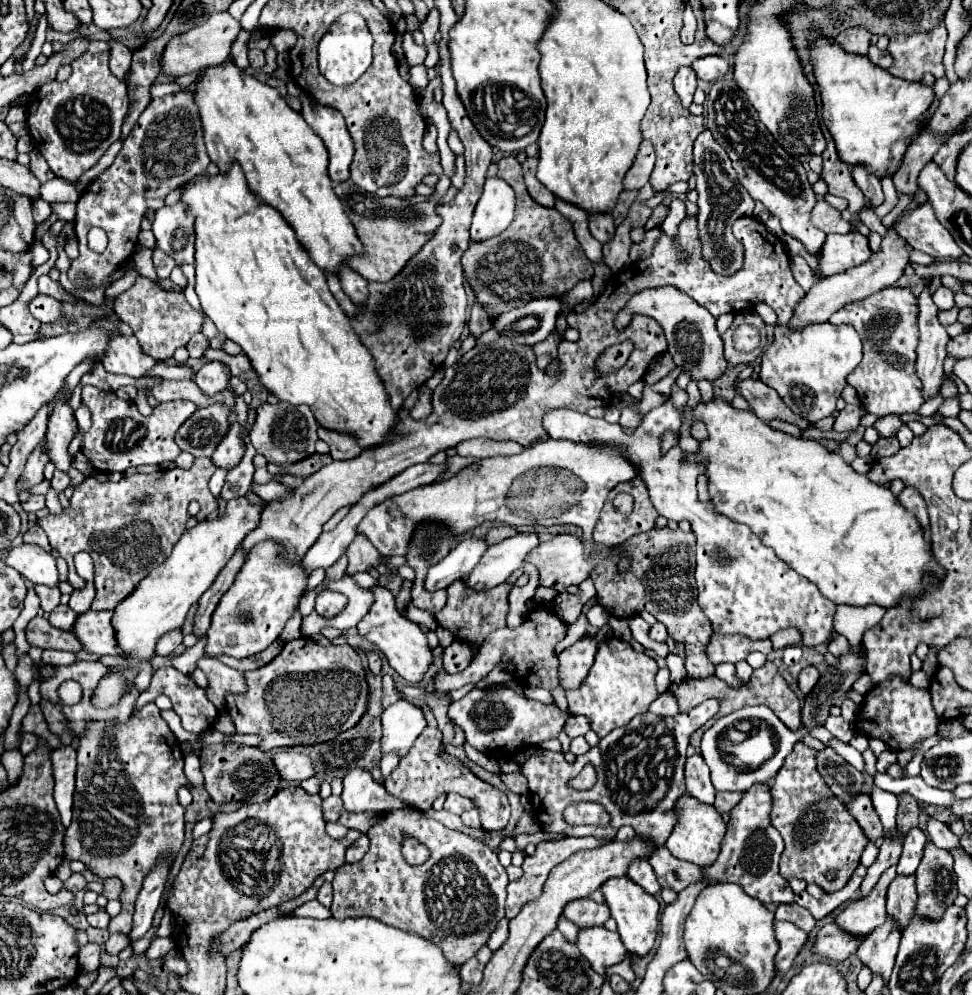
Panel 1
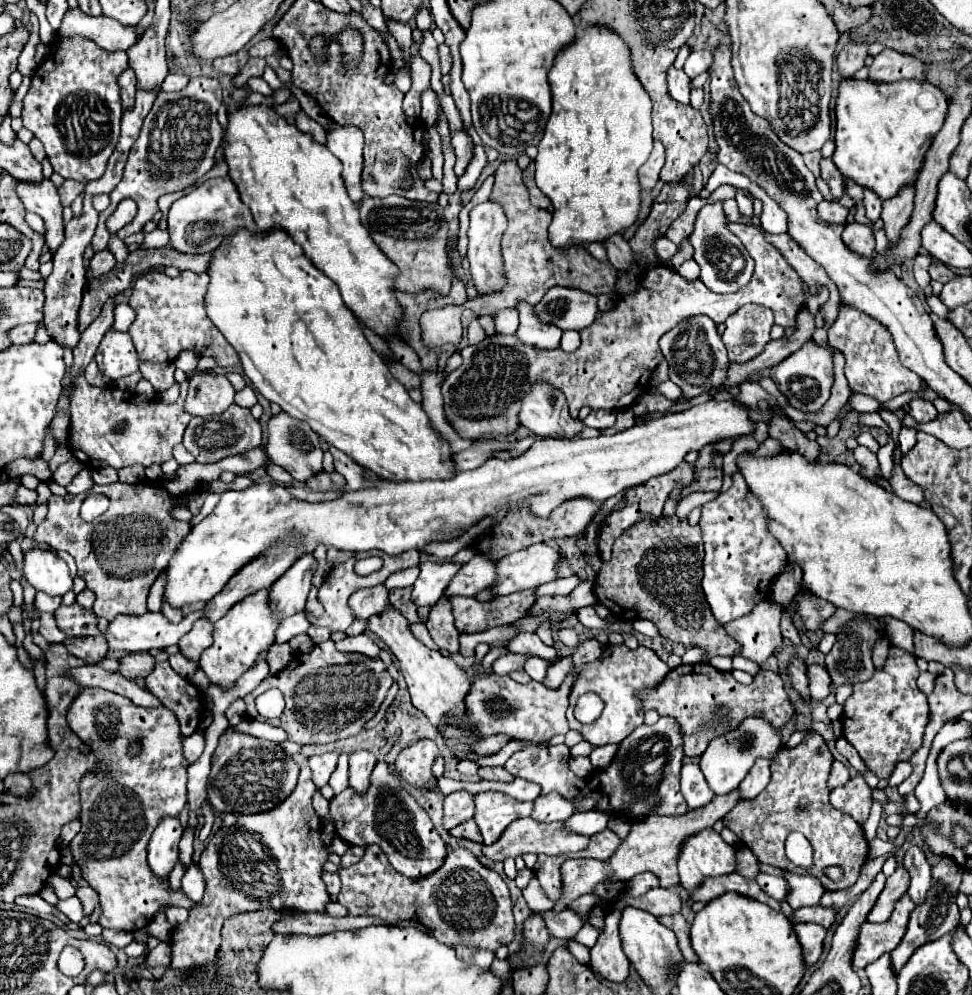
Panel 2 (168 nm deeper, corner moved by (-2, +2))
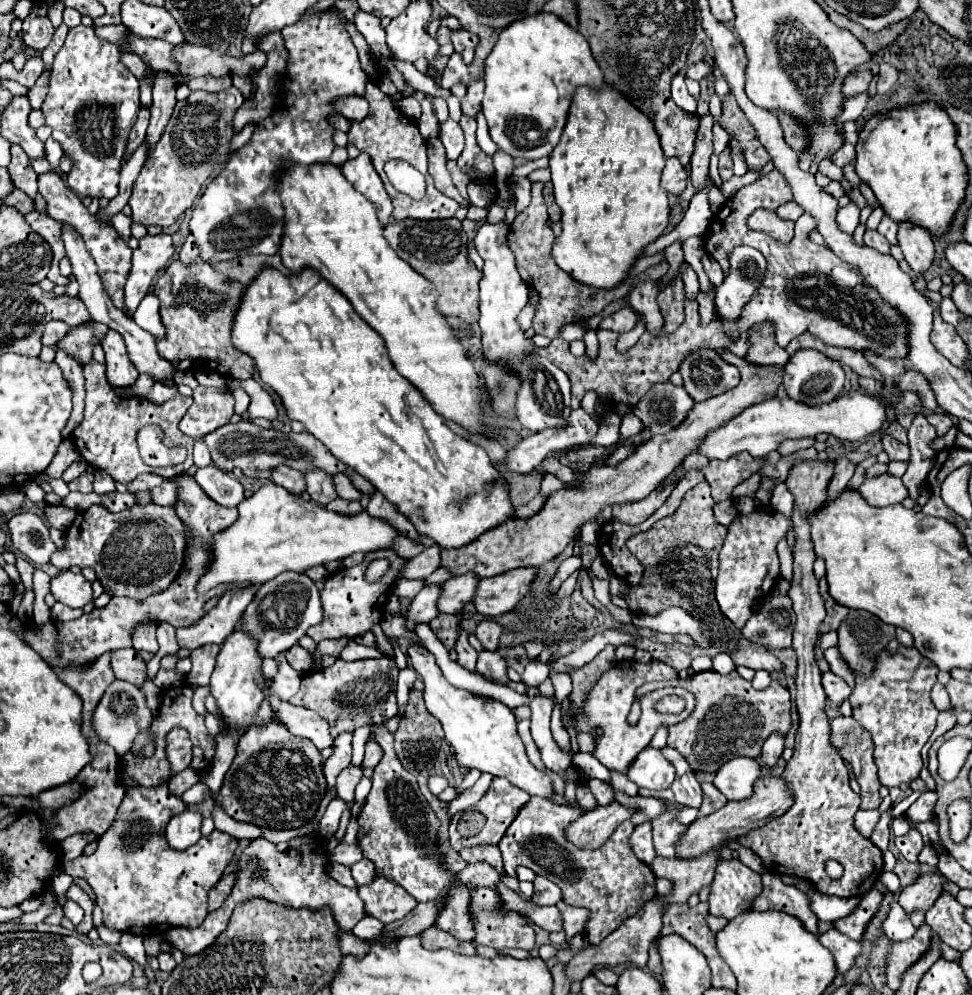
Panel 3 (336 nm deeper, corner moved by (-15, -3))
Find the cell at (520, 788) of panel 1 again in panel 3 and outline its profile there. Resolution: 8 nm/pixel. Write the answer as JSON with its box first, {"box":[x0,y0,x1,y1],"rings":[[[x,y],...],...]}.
{"box":[449,772,495,816],"rings":[[[483,772],[483,774],[481,774],[481,778],[475,782],[475,786],[473,786],[473,788],[469,788],[469,790],[461,792],[461,794],[451,802],[451,806],[449,806],[449,814],[453,816],[455,812],[461,812],[461,810],[471,808],[471,806],[473,806],[473,804],[483,796],[483,792],[487,790],[487,786],[491,786],[493,778],[495,778],[493,774]]]}

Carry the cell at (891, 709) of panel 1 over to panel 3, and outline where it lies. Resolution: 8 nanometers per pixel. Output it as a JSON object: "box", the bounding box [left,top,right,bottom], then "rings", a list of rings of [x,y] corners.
{"box":[849,646,939,788],"rings":[[[899,646],[895,654],[883,652],[877,658],[875,674],[869,678],[857,676],[857,686],[849,696],[853,718],[871,734],[875,744],[875,764],[879,768],[879,782],[887,788],[911,782],[923,768],[921,748],[935,730],[939,710],[929,698],[931,686],[937,682],[935,664],[917,648]]]}

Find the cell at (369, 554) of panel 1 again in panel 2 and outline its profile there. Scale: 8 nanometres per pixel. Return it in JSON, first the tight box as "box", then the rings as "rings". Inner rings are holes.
{"box":[306,549,420,631],"rings":[[[410,549],[410,551],[406,551],[406,553],[400,553],[398,557],[388,557],[388,555],[382,553],[382,551],[378,551],[378,553],[376,553],[376,551],[372,551],[372,553],[356,553],[356,555],[350,557],[348,561],[340,563],[338,567],[334,567],[334,569],[328,573],[328,577],[324,579],[324,583],[320,585],[320,589],[318,589],[318,601],[322,603],[324,613],[322,613],[320,617],[314,617],[312,613],[306,611],[306,619],[308,619],[312,625],[320,625],[320,627],[326,627],[326,629],[330,629],[330,631],[346,631],[346,627],[356,619],[354,613],[352,613],[352,609],[350,609],[350,605],[348,605],[348,599],[350,599],[350,595],[352,595],[354,591],[380,585],[380,583],[384,583],[394,571],[400,571],[400,569],[406,569],[406,567],[414,567],[414,565],[418,565],[418,563],[420,563],[420,551],[414,551],[414,549]],[[368,555],[378,555],[378,557],[382,557],[382,559],[384,559],[384,565],[382,565],[380,571],[376,571],[376,573],[372,573],[372,575],[368,575],[368,577],[360,577],[360,575],[354,573],[352,567],[354,567],[354,563],[356,563],[358,559],[368,557]]]}

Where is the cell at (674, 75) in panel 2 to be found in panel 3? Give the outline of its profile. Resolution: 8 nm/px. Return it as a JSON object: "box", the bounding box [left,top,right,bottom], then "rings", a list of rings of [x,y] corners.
{"box":[671,74,697,114],"rings":[[[677,74],[677,76],[673,78],[673,82],[671,82],[671,96],[673,96],[673,100],[675,100],[675,104],[677,104],[679,108],[683,108],[685,112],[695,114],[695,110],[697,110],[697,100],[687,92],[685,82],[683,82],[683,74]]]}

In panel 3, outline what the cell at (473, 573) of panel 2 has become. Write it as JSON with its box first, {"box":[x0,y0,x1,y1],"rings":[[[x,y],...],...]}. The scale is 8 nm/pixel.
{"box":[439,574,479,614],"rings":[[[461,574],[455,578],[449,578],[447,582],[443,582],[443,598],[439,598],[439,610],[453,614],[457,610],[461,610],[467,602],[473,600],[475,592],[477,592],[477,584],[479,584],[479,576],[475,574]]]}

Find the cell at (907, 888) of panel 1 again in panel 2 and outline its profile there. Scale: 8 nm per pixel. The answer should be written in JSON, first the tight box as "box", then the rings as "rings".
{"box":[852,895,914,969],"rings":[[[904,895],[896,903],[894,913],[886,923],[882,925],[864,923],[860,927],[860,939],[854,949],[854,959],[852,959],[854,967],[864,969],[866,965],[870,965],[870,961],[882,957],[882,953],[890,953],[892,949],[896,949],[906,933],[906,925],[912,911],[914,911],[914,903],[910,901],[908,895]]]}

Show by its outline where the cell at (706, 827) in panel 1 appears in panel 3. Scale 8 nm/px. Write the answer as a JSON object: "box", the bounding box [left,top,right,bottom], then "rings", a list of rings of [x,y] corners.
{"box":[709,858,763,920],"rings":[[[719,858],[715,868],[715,878],[711,882],[709,912],[713,916],[725,916],[727,920],[749,910],[749,902],[763,888],[761,876],[755,874],[741,860]]]}

